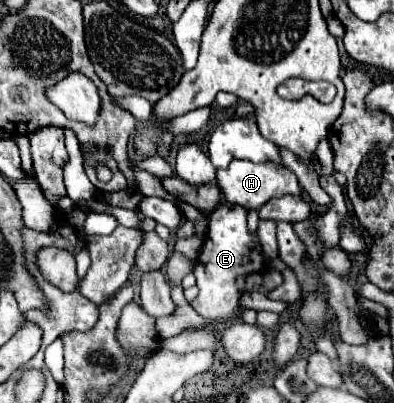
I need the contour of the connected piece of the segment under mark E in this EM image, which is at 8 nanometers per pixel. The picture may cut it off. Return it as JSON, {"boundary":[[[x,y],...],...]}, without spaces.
{"boundary":[[[230,203],[219,205],[210,216],[208,235],[202,246],[194,269],[196,285],[200,289],[198,297],[192,301],[196,313],[204,319],[236,319],[240,293],[236,289],[236,279],[250,273],[262,273],[266,269],[264,251],[256,233],[248,229],[244,207],[230,207]]]}

